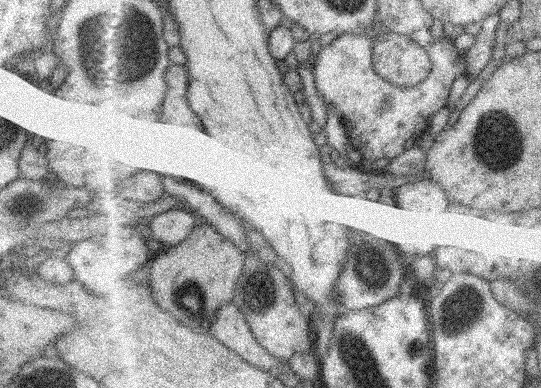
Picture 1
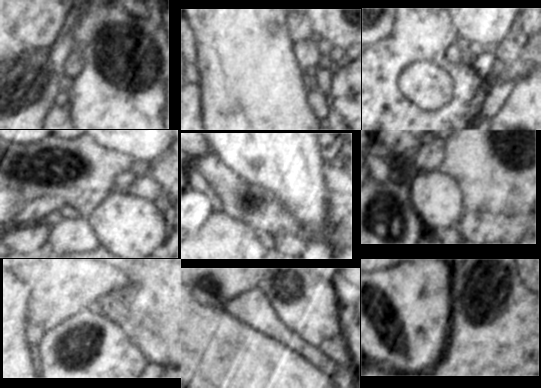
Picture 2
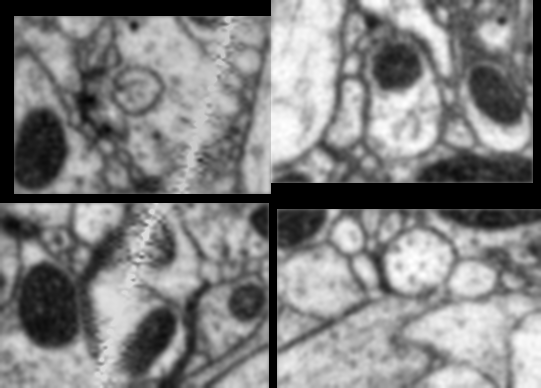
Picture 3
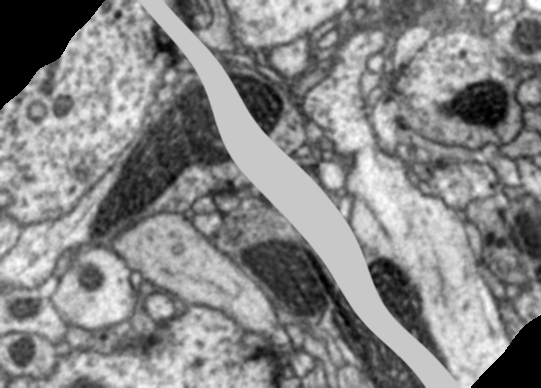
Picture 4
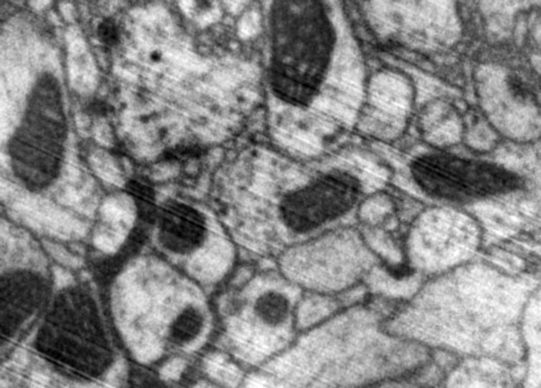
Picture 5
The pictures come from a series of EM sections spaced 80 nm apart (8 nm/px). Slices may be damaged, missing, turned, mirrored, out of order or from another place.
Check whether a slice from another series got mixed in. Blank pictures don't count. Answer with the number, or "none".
4

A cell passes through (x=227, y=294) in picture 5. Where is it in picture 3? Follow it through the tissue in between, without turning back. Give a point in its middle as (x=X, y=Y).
(x=224, y=314)

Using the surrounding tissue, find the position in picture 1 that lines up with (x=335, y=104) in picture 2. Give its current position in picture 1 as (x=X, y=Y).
(x=315, y=86)

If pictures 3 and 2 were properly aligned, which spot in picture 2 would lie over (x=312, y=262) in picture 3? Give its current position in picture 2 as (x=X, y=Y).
(x=224, y=236)

